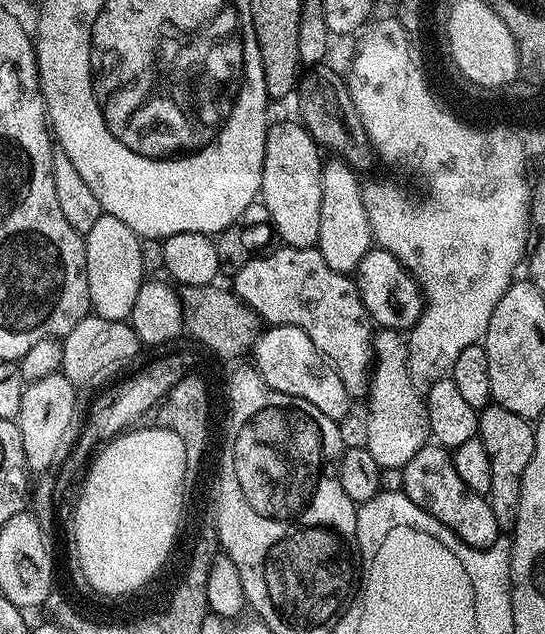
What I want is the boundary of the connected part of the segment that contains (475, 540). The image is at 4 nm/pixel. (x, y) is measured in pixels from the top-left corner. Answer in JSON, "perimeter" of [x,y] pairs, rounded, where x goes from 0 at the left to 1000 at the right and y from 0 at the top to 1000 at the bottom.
{"perimeter":[[[783,700],[754,719],[754,726],[739,738],[738,774],[769,801],[776,801],[798,820],[806,820],[835,845],[873,868],[890,868],[916,853],[916,838],[908,826],[908,808],[901,808],[892,781],[864,776],[850,757],[842,757],[842,744],[835,744],[826,711],[815,703]]]}

